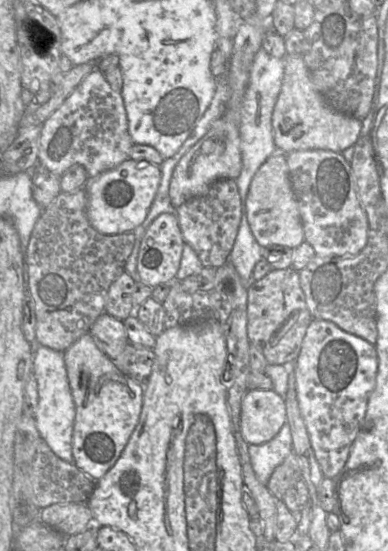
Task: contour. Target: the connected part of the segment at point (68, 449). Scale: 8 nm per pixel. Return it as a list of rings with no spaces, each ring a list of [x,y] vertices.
[[[33,344],[33,374],[38,384],[38,406],[35,413],[37,429],[51,450],[61,459],[73,463],[72,434],[76,406],[68,381],[64,352]]]

